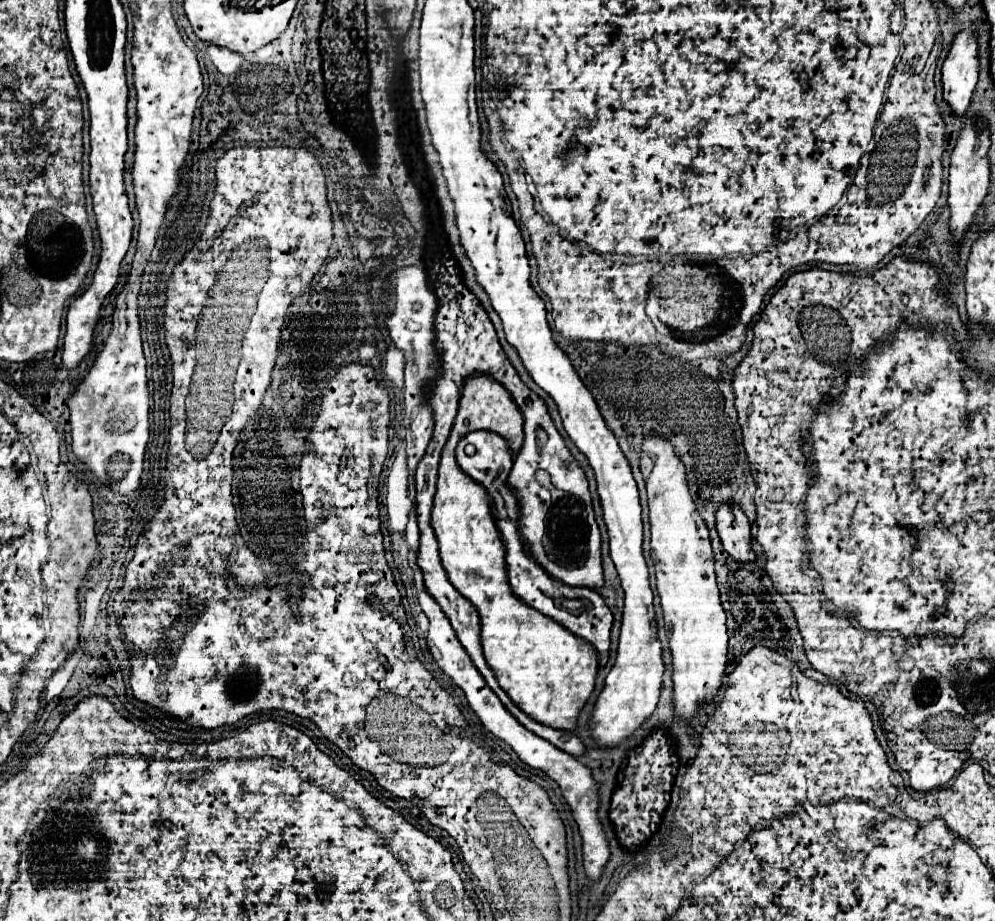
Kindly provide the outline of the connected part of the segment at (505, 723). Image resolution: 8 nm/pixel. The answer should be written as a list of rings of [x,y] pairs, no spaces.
[[[415,581],[415,589],[417,589],[417,597],[419,597],[419,605],[423,609],[423,613],[427,615],[431,627],[429,627],[429,635],[427,635],[427,645],[429,645],[429,651],[433,655],[433,659],[437,661],[437,665],[441,667],[441,671],[453,679],[453,683],[457,687],[463,689],[471,709],[475,711],[475,715],[481,719],[481,723],[485,725],[487,731],[491,731],[495,737],[503,739],[507,745],[511,745],[511,749],[519,755],[519,759],[523,763],[527,763],[529,767],[533,769],[541,769],[545,771],[553,781],[557,781],[557,785],[561,787],[563,791],[563,797],[567,799],[569,807],[571,807],[571,813],[573,813],[573,819],[577,821],[577,827],[581,831],[581,837],[583,837],[583,865],[585,865],[585,871],[591,879],[599,879],[601,877],[601,871],[609,859],[609,845],[605,841],[605,835],[603,835],[603,829],[601,829],[601,823],[597,819],[597,807],[599,807],[599,795],[597,795],[597,783],[593,781],[591,777],[591,771],[579,763],[573,755],[557,749],[555,745],[551,745],[549,741],[537,737],[535,733],[529,733],[499,701],[499,697],[493,697],[493,691],[485,685],[485,679],[481,677],[481,673],[477,673],[477,667],[473,665],[473,661],[469,659],[469,655],[465,653],[463,645],[459,643],[449,619],[445,617],[445,613],[441,611],[439,603],[427,593],[423,581]]]

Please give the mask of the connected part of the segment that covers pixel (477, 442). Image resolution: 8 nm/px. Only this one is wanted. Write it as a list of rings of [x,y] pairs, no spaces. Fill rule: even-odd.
[[[473,431],[465,435],[457,445],[459,467],[477,483],[481,483],[489,493],[503,493],[507,487],[507,475],[513,467],[513,457],[515,455],[507,439],[493,431]],[[467,443],[473,443],[477,447],[477,453],[473,457],[463,453],[463,447]]]

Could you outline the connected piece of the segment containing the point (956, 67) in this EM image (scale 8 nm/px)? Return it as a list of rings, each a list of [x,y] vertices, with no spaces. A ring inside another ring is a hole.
[[[959,31],[943,63],[943,99],[955,117],[969,109],[979,75],[977,39],[971,31]]]

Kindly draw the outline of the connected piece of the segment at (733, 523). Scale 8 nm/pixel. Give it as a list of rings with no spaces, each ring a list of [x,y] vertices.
[[[723,505],[717,511],[717,531],[725,551],[739,563],[753,563],[757,559],[751,547],[751,525],[741,509]]]

